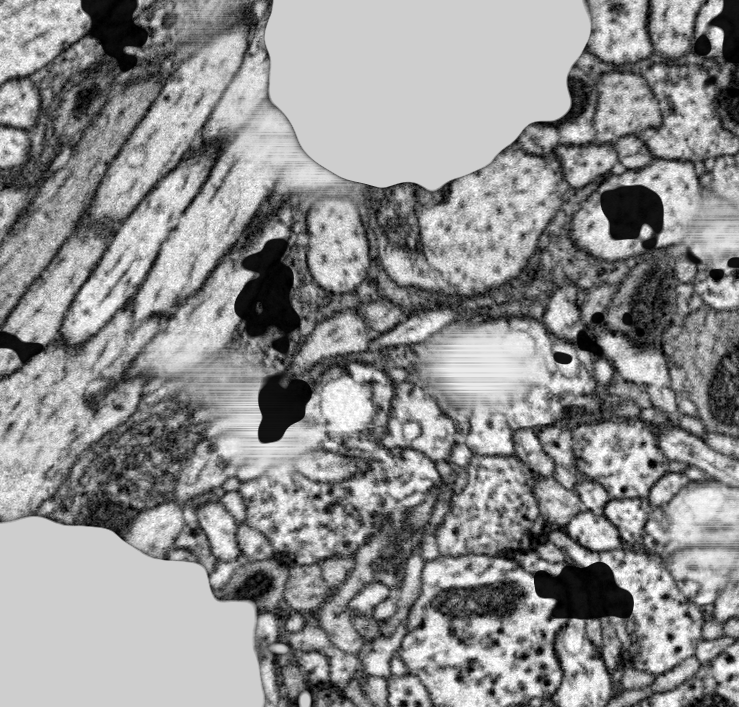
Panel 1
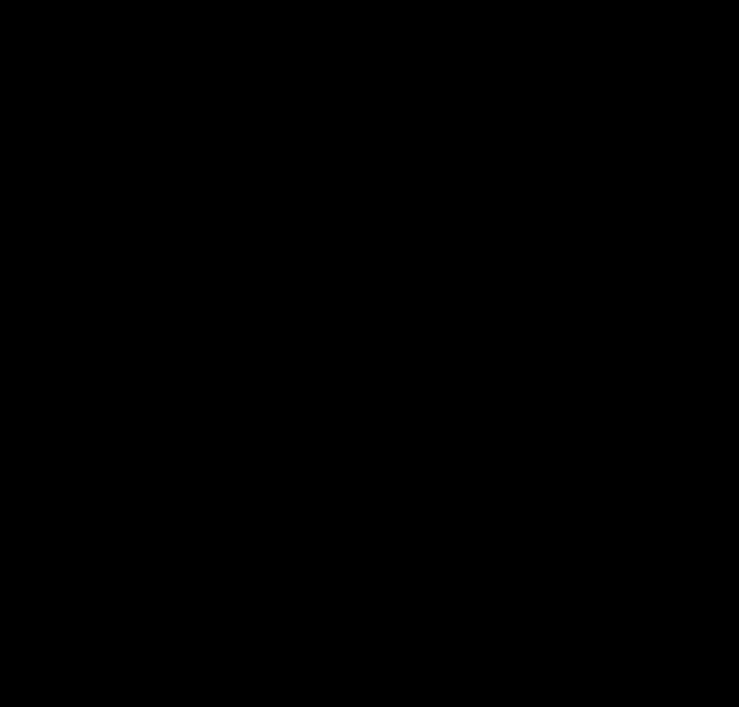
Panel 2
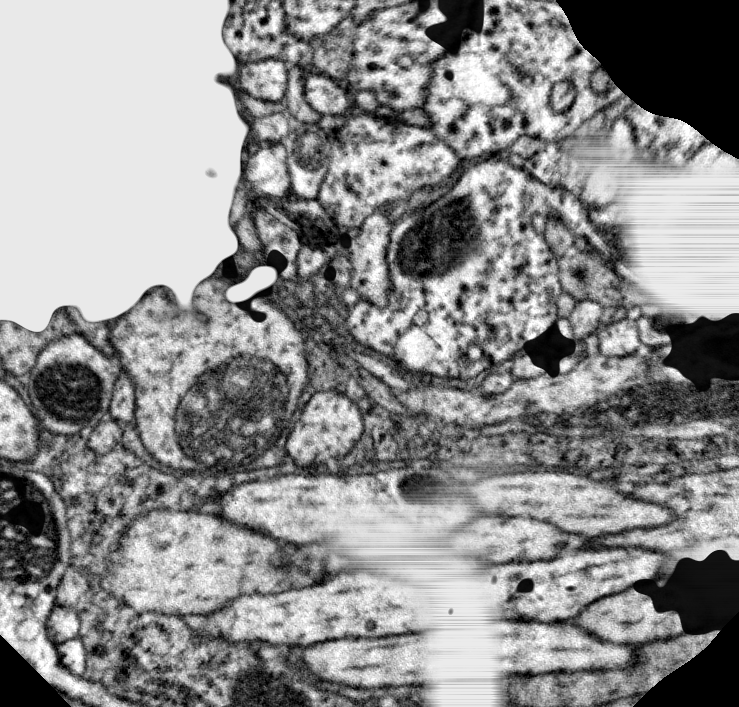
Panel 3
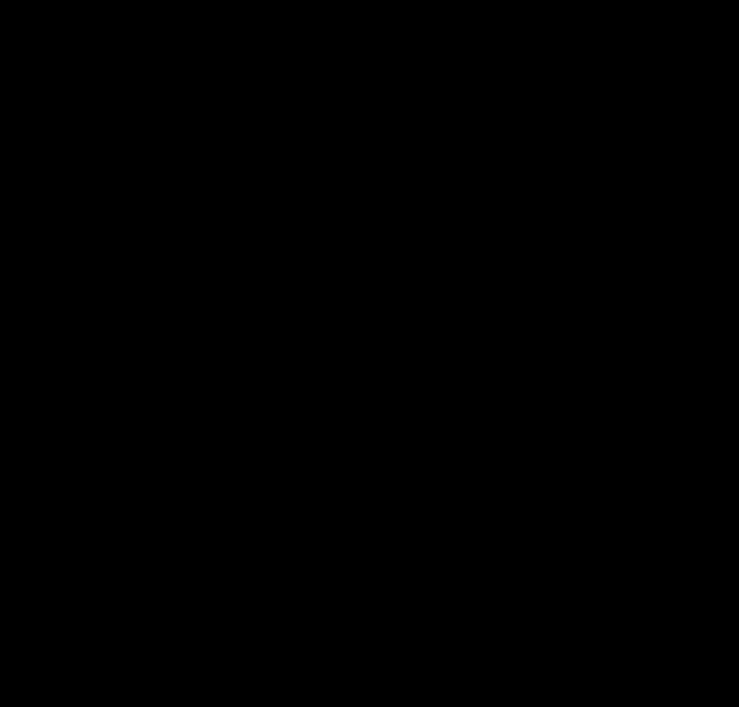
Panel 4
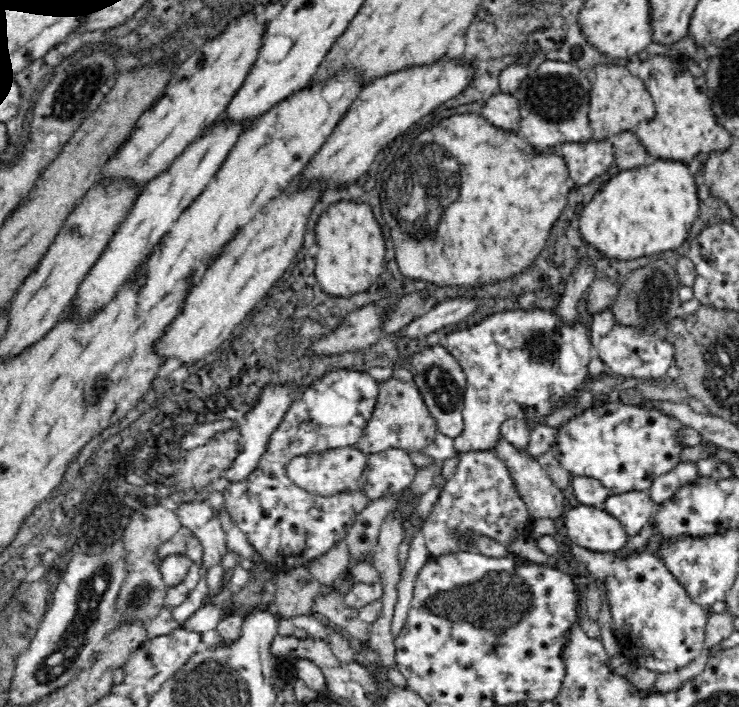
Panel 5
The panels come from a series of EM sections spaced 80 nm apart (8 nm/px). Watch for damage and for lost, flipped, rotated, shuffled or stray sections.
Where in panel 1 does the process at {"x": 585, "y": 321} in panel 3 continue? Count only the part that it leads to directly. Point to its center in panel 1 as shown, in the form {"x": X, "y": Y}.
{"x": 222, "y": 530}

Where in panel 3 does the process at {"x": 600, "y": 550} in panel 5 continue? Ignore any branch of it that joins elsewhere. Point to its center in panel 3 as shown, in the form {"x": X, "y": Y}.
{"x": 327, "y": 95}

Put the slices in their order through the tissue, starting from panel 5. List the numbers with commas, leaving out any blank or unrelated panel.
5, 1, 3

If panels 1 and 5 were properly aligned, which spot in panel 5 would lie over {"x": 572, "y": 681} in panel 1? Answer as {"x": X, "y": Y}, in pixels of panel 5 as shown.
{"x": 572, "y": 682}

